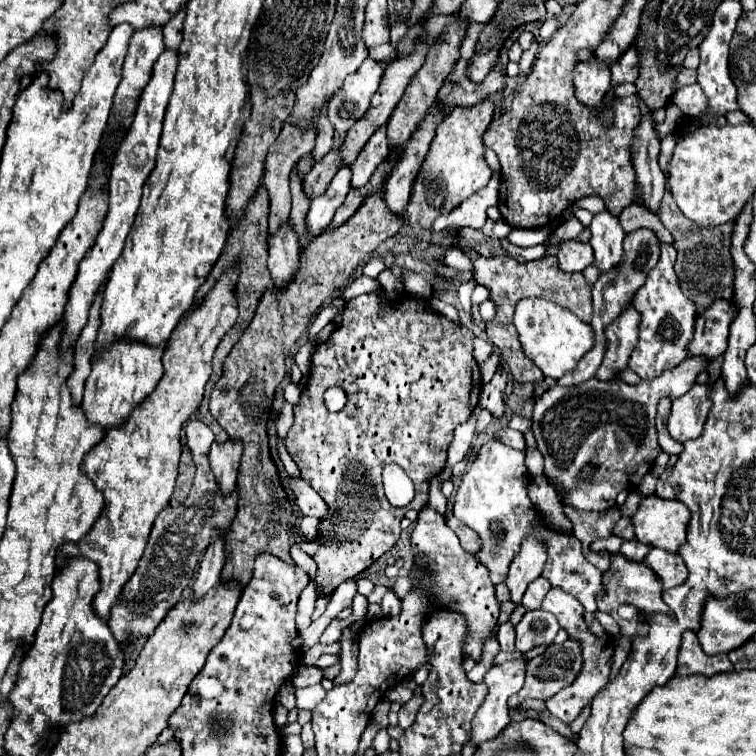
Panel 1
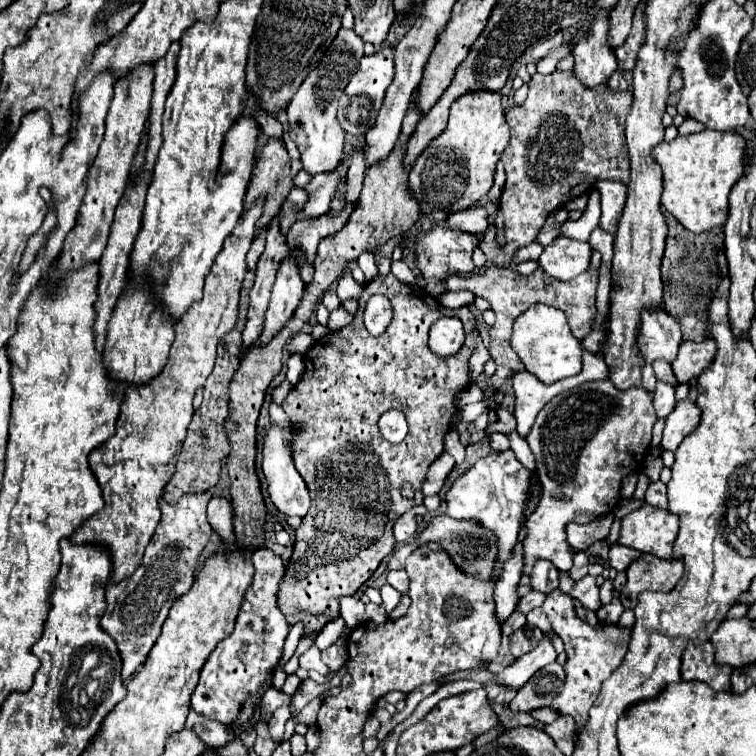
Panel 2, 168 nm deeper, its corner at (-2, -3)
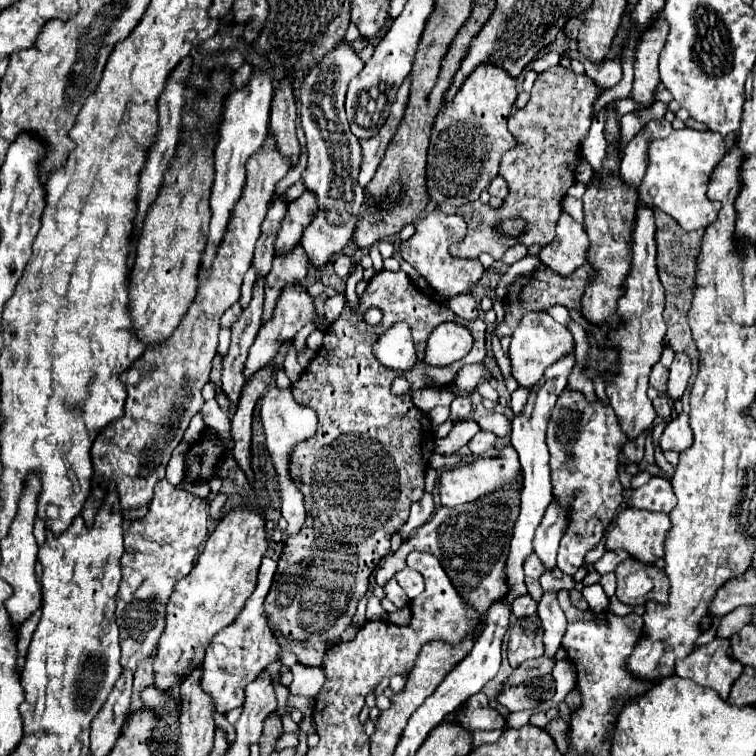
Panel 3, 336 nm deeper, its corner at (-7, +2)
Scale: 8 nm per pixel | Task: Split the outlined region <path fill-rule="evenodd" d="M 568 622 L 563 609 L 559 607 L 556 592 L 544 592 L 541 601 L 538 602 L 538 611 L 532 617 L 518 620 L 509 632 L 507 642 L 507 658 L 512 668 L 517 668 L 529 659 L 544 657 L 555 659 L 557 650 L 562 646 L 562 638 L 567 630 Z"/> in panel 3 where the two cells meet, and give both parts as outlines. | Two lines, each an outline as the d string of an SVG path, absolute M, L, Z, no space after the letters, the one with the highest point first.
M544 592L538 602L536 615L540 618L544 629L542 641L544 657L555 659L557 650L562 646L562 638L567 630L568 622L563 609L559 607L556 592Z
M538 615L518 620L509 632L507 642L506 656L510 666L515 669L529 659L544 655L543 636L544 629Z

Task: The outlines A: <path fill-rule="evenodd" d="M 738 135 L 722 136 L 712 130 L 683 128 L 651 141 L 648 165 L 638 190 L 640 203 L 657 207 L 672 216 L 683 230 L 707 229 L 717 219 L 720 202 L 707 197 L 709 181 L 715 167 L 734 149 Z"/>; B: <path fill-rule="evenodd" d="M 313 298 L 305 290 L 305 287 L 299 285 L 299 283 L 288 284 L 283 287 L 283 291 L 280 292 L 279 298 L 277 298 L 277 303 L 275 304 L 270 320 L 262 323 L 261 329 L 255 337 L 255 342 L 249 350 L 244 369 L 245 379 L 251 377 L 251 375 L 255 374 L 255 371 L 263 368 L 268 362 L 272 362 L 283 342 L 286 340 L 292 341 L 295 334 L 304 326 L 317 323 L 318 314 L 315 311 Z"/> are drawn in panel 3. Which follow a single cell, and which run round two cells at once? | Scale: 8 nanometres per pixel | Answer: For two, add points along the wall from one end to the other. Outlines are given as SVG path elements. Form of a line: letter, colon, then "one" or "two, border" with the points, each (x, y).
A: one
B: one

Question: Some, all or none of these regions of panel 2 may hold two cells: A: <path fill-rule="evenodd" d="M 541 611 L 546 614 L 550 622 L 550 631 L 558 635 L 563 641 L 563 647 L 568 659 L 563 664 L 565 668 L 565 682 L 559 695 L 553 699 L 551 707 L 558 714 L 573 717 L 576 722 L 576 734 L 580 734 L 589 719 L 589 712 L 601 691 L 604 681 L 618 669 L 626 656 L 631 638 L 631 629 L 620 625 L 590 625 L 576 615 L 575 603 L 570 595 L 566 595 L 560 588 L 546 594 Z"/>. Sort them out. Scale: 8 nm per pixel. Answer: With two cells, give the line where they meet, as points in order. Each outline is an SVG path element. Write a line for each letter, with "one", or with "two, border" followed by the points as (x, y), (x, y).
A: one

